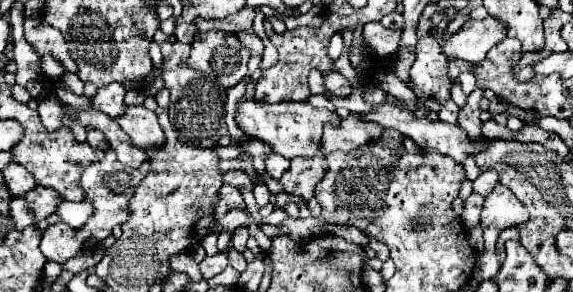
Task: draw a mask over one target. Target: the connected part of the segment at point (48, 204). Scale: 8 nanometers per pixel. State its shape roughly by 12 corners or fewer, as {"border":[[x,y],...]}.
{"border":[[36,187],[22,199],[40,223],[56,209],[62,197],[56,191]]}

